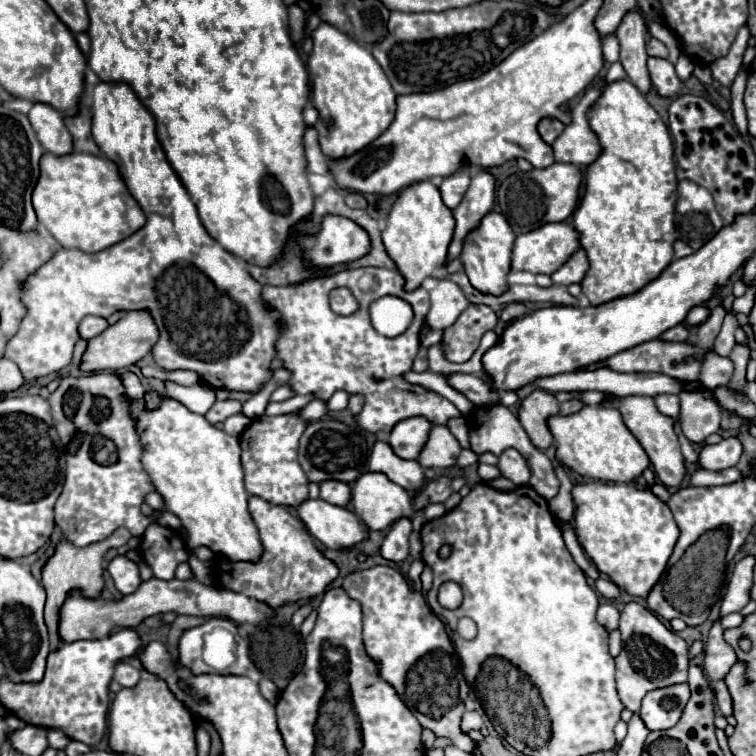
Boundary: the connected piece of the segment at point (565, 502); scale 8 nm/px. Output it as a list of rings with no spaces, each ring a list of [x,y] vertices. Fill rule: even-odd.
[[[557,464],[555,476],[559,478],[561,486],[559,486],[559,494],[549,500],[549,508],[553,508],[553,514],[555,514],[559,520],[571,522],[571,520],[573,520],[573,500],[571,500],[569,488],[571,488],[573,484],[571,484],[571,480],[569,480],[567,474],[565,474],[563,464]]]

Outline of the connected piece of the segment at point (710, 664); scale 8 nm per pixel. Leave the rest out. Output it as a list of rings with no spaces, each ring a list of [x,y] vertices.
[[[713,626],[709,632],[709,638],[705,642],[703,648],[703,672],[709,678],[709,682],[719,682],[727,676],[727,672],[731,670],[731,666],[737,662],[737,656],[733,652],[733,648],[729,648],[729,644],[725,644],[723,640],[723,628],[721,626]]]

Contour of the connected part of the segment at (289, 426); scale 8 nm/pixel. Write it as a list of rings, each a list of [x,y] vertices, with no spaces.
[[[297,414],[285,416],[259,416],[239,436],[243,454],[241,464],[245,470],[245,490],[249,496],[259,496],[265,502],[281,506],[297,506],[309,498],[307,476],[297,462],[297,444],[307,428],[307,422]]]

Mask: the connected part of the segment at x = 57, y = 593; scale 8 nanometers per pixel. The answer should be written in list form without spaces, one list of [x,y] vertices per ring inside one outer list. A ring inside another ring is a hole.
[[[117,528],[107,540],[103,540],[101,544],[91,544],[89,548],[77,548],[69,542],[59,542],[55,554],[47,560],[45,568],[43,568],[43,588],[47,592],[47,604],[45,604],[45,624],[49,628],[49,642],[51,642],[51,650],[57,650],[63,640],[59,636],[59,612],[63,602],[69,598],[71,592],[79,592],[85,598],[99,598],[101,590],[103,590],[103,554],[109,548],[119,548],[123,544],[127,544],[131,538],[127,528]]]

